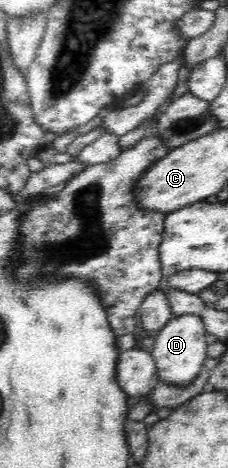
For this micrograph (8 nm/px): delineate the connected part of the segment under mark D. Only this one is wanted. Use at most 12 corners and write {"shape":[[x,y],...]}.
{"shape":[[201,316],[158,330],[151,355],[160,383],[190,386],[206,360]]}

